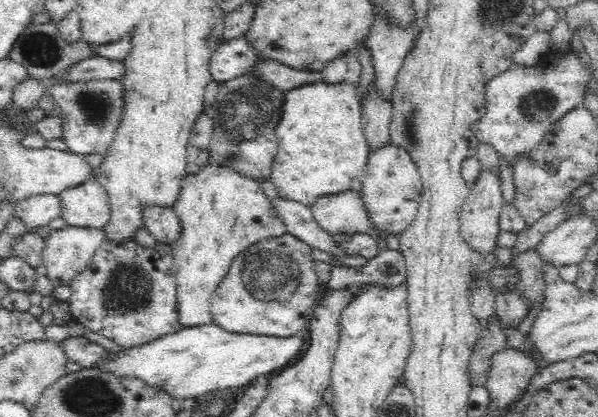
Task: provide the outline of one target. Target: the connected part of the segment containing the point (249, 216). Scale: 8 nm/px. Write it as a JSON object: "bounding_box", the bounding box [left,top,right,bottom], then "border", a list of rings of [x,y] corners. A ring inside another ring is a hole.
{"bounding_box":[172,161,286,327],"border":[[[213,161],[202,166],[200,172],[183,178],[180,192],[172,207],[181,222],[180,236],[172,244],[179,323],[184,327],[209,325],[213,323],[210,310],[213,292],[226,278],[233,258],[254,243],[283,235],[286,233],[286,225],[280,219],[280,215],[274,211],[272,201],[258,181]]]}

